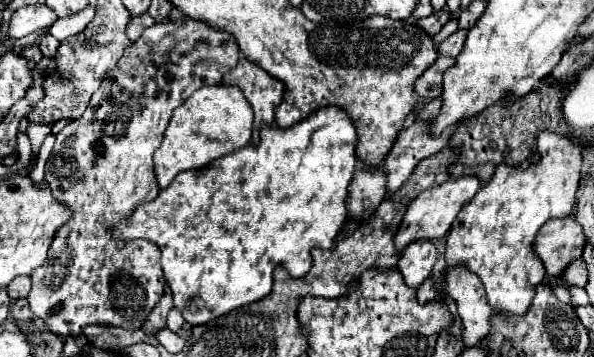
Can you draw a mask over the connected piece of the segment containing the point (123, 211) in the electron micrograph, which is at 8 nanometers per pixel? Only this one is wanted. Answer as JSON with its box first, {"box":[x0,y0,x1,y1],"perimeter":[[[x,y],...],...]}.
{"box":[26,17,238,337],"perimeter":[[[182,17],[176,23],[170,19],[166,19],[166,23],[156,23],[124,51],[118,65],[94,93],[82,117],[70,121],[56,135],[50,159],[46,161],[46,183],[50,185],[54,199],[72,211],[72,217],[56,231],[46,263],[32,273],[32,289],[26,297],[30,311],[48,325],[50,333],[58,337],[78,337],[84,333],[86,325],[122,327],[126,331],[142,329],[148,313],[160,301],[166,287],[160,251],[146,239],[136,239],[134,243],[116,241],[110,237],[110,231],[114,225],[128,219],[138,205],[156,199],[158,183],[152,155],[162,143],[172,111],[196,89],[218,85],[222,77],[236,67],[238,59],[238,45],[226,31],[214,31],[210,25],[188,17]]]}

